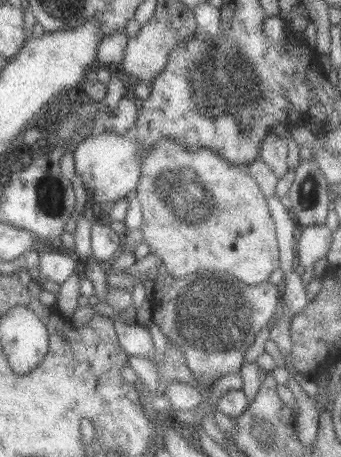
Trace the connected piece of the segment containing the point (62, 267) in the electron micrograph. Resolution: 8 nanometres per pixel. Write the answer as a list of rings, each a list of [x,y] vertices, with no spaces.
[[[64,252],[43,253],[39,258],[36,268],[41,280],[47,279],[61,285],[70,274],[75,274],[79,270],[79,260]]]

